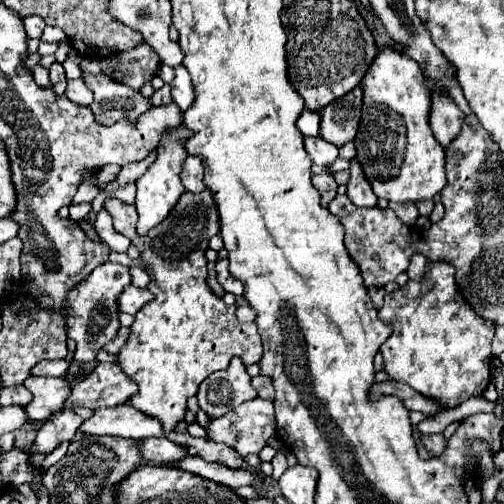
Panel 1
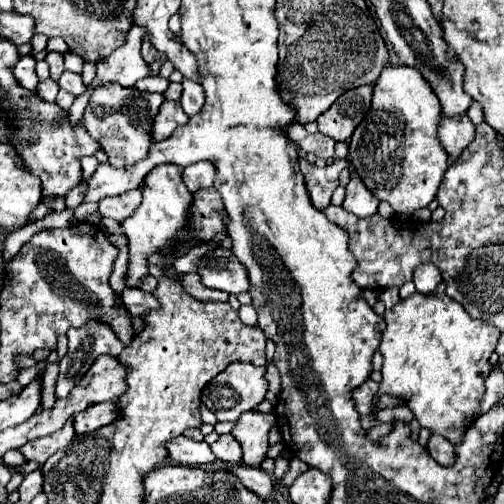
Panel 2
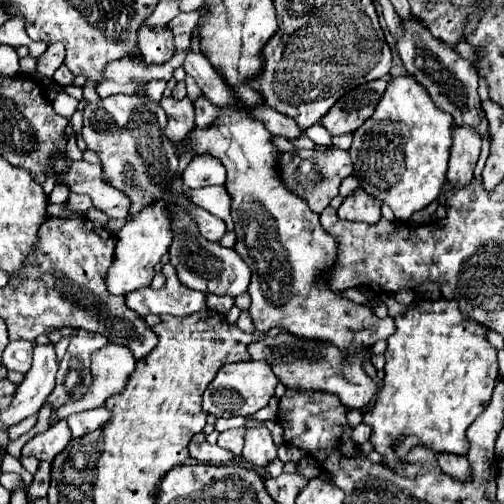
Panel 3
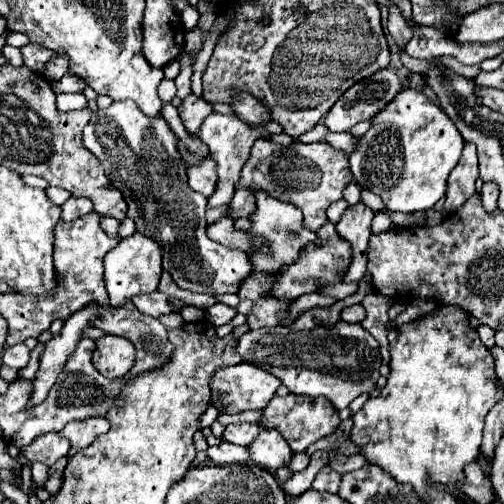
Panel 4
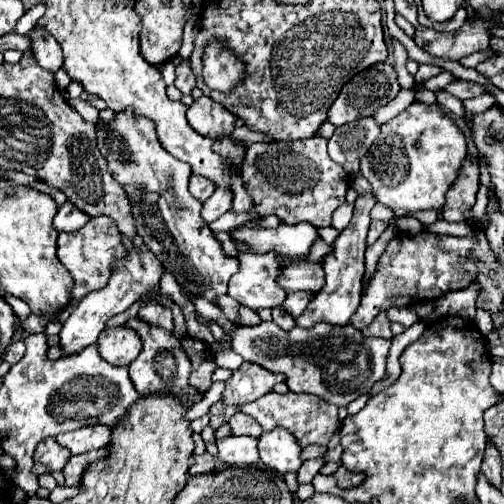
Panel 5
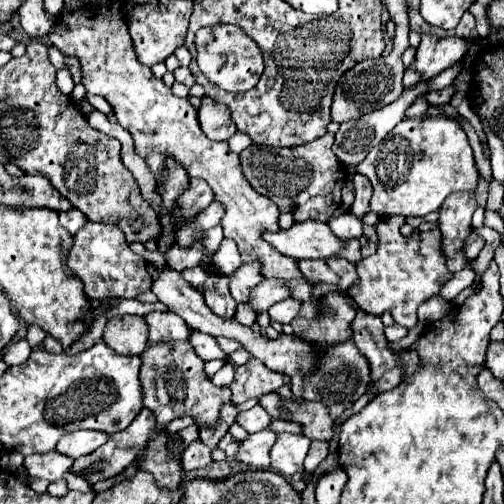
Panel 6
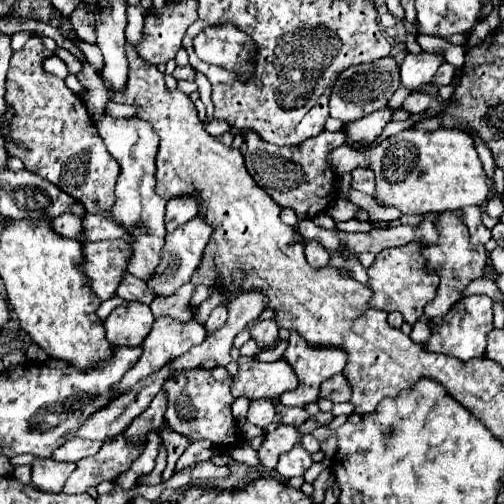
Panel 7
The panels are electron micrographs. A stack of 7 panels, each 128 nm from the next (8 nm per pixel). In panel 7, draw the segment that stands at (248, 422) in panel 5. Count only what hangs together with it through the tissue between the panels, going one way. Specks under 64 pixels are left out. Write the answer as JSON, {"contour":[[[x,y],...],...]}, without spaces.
{"contour":[[[252,400],[246,420],[258,428],[266,428],[268,424],[272,424],[276,420],[276,410],[274,404],[268,400]]]}

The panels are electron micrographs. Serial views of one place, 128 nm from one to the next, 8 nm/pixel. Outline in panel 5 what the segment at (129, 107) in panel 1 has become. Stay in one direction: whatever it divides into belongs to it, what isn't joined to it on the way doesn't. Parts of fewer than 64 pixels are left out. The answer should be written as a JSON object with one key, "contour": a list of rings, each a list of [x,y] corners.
{"contour":[[[126,108],[114,116],[112,122],[100,120],[96,124],[96,146],[100,154],[108,162],[108,170],[122,184],[126,190],[130,204],[132,204],[132,214],[136,220],[136,230],[144,238],[144,244],[158,256],[158,260],[164,264],[164,268],[176,278],[176,282],[190,294],[200,294],[208,300],[214,300],[220,294],[226,294],[228,290],[228,280],[232,274],[238,272],[238,258],[228,256],[220,242],[214,238],[212,230],[204,220],[200,218],[202,202],[194,198],[188,192],[188,178],[190,178],[190,168],[188,164],[176,160],[168,150],[162,148],[156,126],[150,118],[146,116],[134,116],[132,108]]]}

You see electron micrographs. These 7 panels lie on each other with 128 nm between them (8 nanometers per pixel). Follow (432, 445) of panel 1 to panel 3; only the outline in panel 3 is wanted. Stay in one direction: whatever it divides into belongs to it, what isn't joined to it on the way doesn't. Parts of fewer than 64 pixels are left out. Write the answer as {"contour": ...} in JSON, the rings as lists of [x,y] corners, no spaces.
{"contour":[[[438,454],[438,464],[446,474],[450,474],[456,480],[466,480],[470,476],[470,464],[468,464],[466,456]]]}

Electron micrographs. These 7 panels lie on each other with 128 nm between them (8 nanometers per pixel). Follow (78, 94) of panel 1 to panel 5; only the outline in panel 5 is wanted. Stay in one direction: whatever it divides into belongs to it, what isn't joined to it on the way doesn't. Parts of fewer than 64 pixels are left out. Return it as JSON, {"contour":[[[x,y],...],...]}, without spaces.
{"contour":[[[30,32],[32,38],[32,52],[36,56],[36,62],[46,68],[48,72],[58,72],[64,64],[64,56],[62,56],[62,48],[56,40],[52,40],[52,36],[48,36],[48,32]]]}

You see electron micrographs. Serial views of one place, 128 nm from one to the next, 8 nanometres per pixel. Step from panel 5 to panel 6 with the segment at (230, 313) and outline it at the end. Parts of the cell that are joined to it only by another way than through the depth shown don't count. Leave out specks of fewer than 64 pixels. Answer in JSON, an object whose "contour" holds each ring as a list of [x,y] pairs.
{"contour":[[[238,304],[236,308],[238,308],[238,310],[236,310],[234,318],[236,318],[240,324],[244,324],[244,326],[252,326],[252,324],[256,322],[256,312],[252,310],[250,304]]]}

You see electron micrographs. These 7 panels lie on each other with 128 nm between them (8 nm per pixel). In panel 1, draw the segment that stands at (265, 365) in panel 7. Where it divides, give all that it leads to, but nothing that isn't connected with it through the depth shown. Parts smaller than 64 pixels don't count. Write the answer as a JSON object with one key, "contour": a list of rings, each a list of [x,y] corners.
{"contour":[[[234,356],[230,360],[230,366],[226,370],[218,370],[212,372],[208,378],[204,378],[204,382],[198,388],[198,406],[208,414],[208,416],[222,416],[224,412],[230,412],[232,408],[240,406],[246,400],[256,398],[256,390],[250,386],[250,376],[246,374],[246,366],[242,364],[242,360],[238,356]]]}

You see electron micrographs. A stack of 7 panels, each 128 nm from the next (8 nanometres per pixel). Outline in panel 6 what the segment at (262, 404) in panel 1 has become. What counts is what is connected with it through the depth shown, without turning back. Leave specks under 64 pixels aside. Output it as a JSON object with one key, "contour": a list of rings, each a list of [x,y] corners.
{"contour":[[[278,432],[276,442],[270,450],[272,470],[284,478],[290,478],[294,472],[304,470],[302,462],[308,454],[308,448],[310,448],[310,440],[304,434]]]}

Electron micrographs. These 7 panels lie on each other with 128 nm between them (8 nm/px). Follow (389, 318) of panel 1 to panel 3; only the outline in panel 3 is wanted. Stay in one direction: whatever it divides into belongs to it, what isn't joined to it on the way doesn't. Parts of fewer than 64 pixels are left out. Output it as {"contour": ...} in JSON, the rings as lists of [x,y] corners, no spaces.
{"contour":[[[424,300],[408,312],[394,316],[396,332],[386,340],[388,348],[384,352],[386,366],[384,366],[384,386],[378,394],[378,400],[364,412],[364,424],[372,428],[370,442],[374,450],[384,456],[384,462],[400,472],[402,476],[416,476],[416,466],[408,464],[406,468],[400,466],[400,460],[394,456],[394,438],[400,434],[418,436],[420,442],[434,452],[448,452],[448,454],[466,454],[468,452],[468,426],[484,412],[490,404],[494,378],[498,374],[498,358],[496,350],[490,346],[486,328],[468,316],[464,316],[458,308],[456,300]]]}

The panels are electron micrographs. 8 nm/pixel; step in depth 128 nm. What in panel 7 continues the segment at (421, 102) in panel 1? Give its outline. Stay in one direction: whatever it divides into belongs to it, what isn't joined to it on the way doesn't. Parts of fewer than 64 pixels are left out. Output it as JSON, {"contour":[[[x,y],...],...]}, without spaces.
{"contour":[[[410,128],[404,132],[398,132],[394,136],[384,138],[380,144],[366,152],[352,150],[348,146],[334,148],[330,152],[330,164],[336,172],[352,172],[354,168],[368,168],[376,176],[376,192],[374,200],[384,206],[394,206],[402,214],[430,214],[430,212],[444,212],[444,210],[458,210],[466,206],[482,206],[488,196],[488,184],[486,184],[486,172],[482,168],[482,162],[476,154],[474,140],[468,132],[458,128],[438,128],[434,132]]]}

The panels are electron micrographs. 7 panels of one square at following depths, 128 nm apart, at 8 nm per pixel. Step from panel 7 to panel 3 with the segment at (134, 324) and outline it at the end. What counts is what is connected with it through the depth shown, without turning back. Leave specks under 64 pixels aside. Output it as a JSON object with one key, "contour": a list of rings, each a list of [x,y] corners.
{"contour":[[[112,342],[106,344],[104,348],[100,348],[98,352],[94,352],[94,354],[92,354],[92,386],[90,386],[90,390],[88,390],[78,402],[66,402],[64,406],[60,406],[60,408],[56,410],[56,414],[54,414],[56,420],[64,420],[64,418],[68,418],[70,414],[98,408],[98,406],[102,406],[110,396],[120,394],[120,392],[124,390],[128,378],[130,378],[132,372],[134,372],[134,364],[136,364],[136,360],[134,360],[132,352],[128,352],[128,348],[120,348],[118,344],[112,344]]]}

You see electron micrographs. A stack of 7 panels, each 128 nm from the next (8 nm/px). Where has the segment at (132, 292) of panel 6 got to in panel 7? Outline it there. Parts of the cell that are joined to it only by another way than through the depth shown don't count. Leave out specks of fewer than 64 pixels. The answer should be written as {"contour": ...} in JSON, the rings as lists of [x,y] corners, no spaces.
{"contour":[[[80,238],[82,242],[82,270],[101,301],[112,298],[118,286],[120,278],[126,272],[126,262],[132,258],[132,246],[128,246],[126,240],[98,240],[88,242]]]}

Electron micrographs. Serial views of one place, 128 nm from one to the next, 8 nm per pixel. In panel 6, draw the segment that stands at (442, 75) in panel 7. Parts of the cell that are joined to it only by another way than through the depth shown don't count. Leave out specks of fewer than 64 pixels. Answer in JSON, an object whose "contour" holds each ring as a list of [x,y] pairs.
{"contour":[[[420,80],[412,90],[404,90],[400,100],[396,100],[396,104],[388,104],[388,108],[380,108],[380,112],[370,112],[368,116],[360,116],[360,120],[352,120],[348,124],[340,124],[338,132],[336,132],[336,140],[332,144],[332,150],[336,154],[336,158],[348,166],[348,174],[356,174],[356,166],[364,160],[364,156],[368,154],[370,148],[374,148],[376,144],[380,144],[380,140],[404,118],[406,108],[422,94],[428,90],[428,80]]]}

